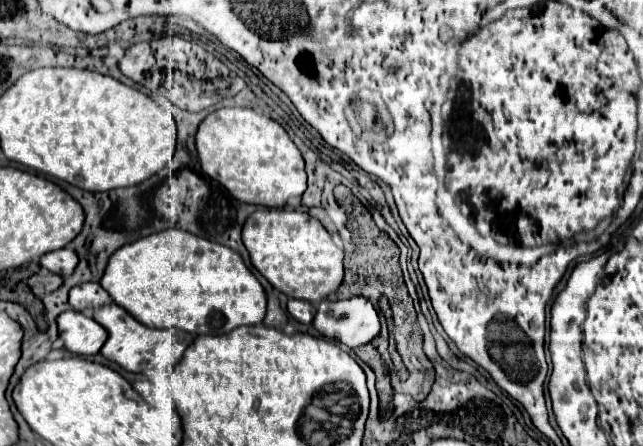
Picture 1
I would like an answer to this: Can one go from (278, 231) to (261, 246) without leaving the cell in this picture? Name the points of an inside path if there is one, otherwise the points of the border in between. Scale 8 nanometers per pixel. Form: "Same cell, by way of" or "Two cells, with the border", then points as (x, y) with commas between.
Same cell, by way of (264, 250)

